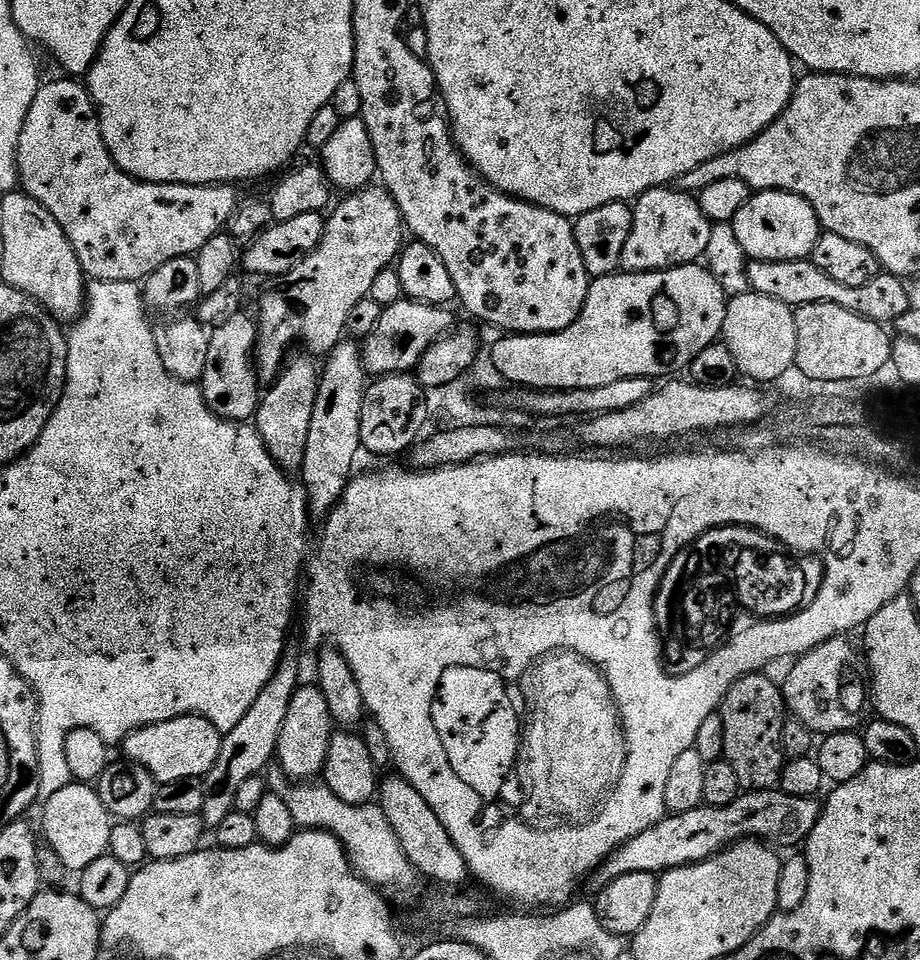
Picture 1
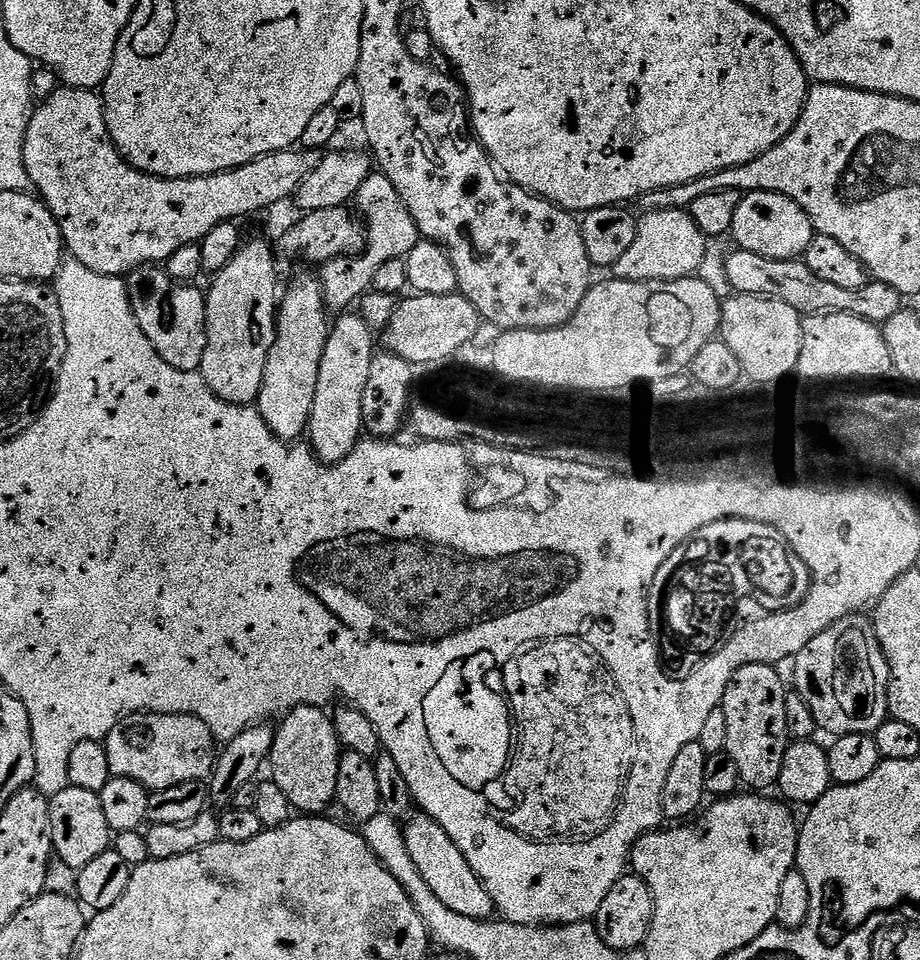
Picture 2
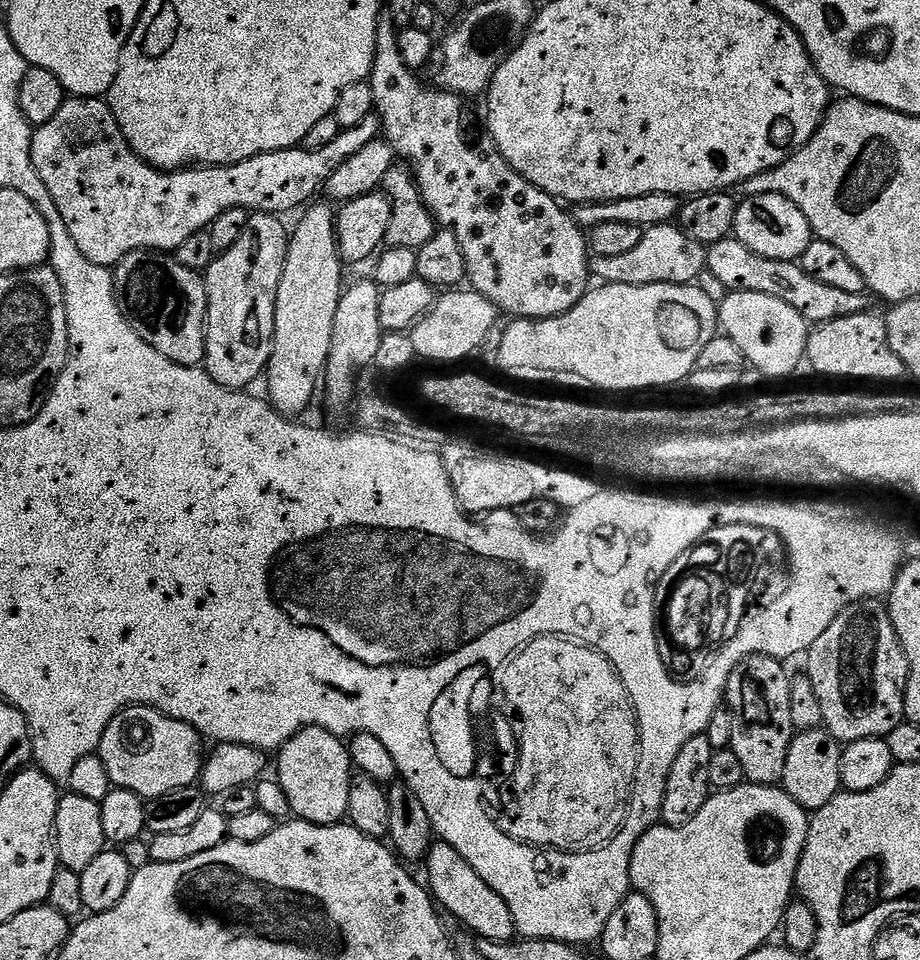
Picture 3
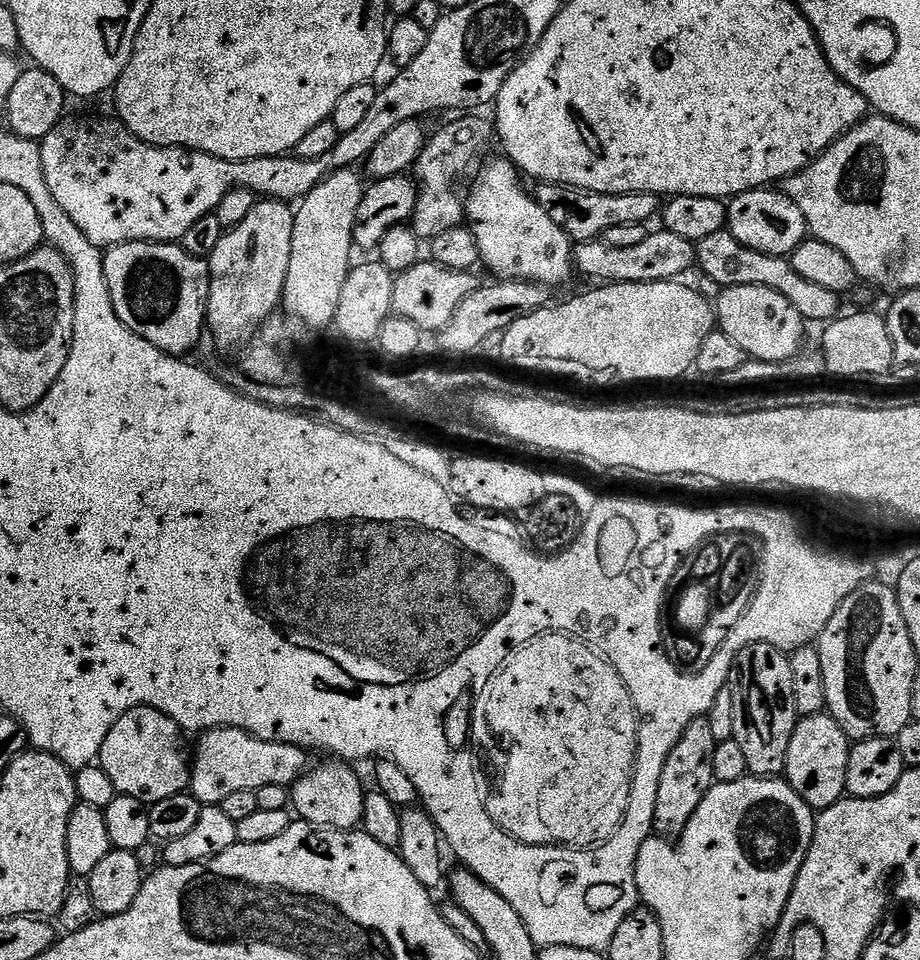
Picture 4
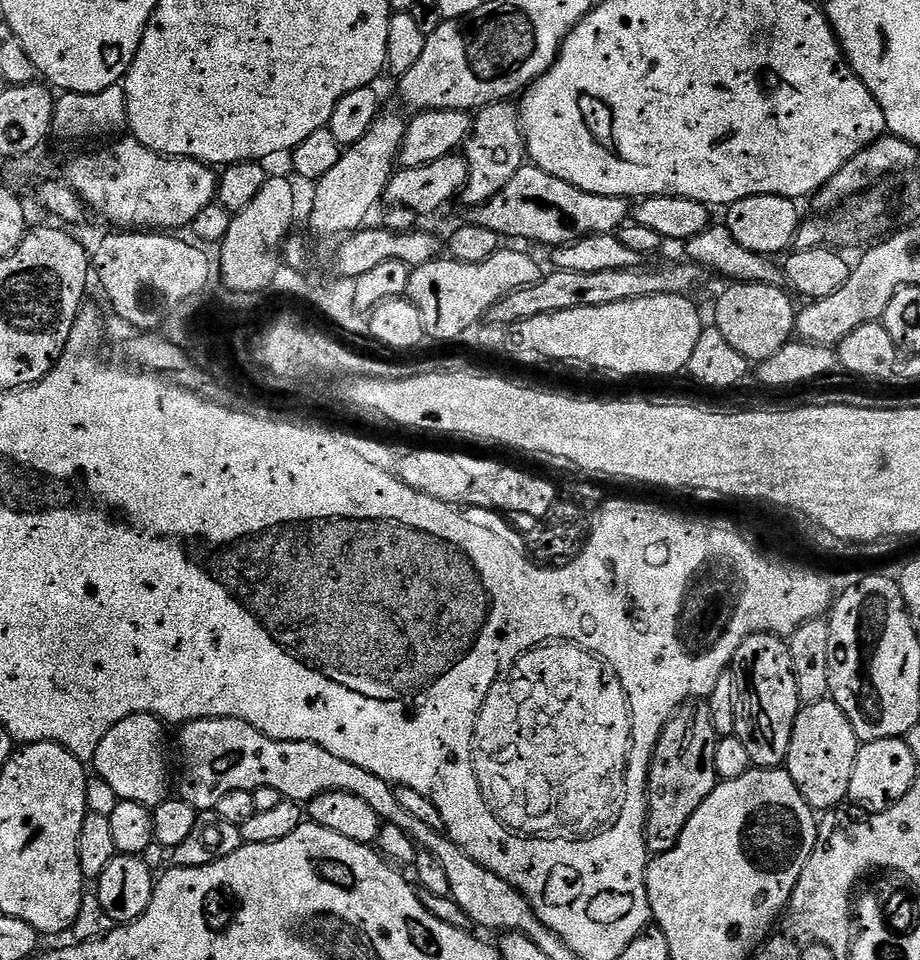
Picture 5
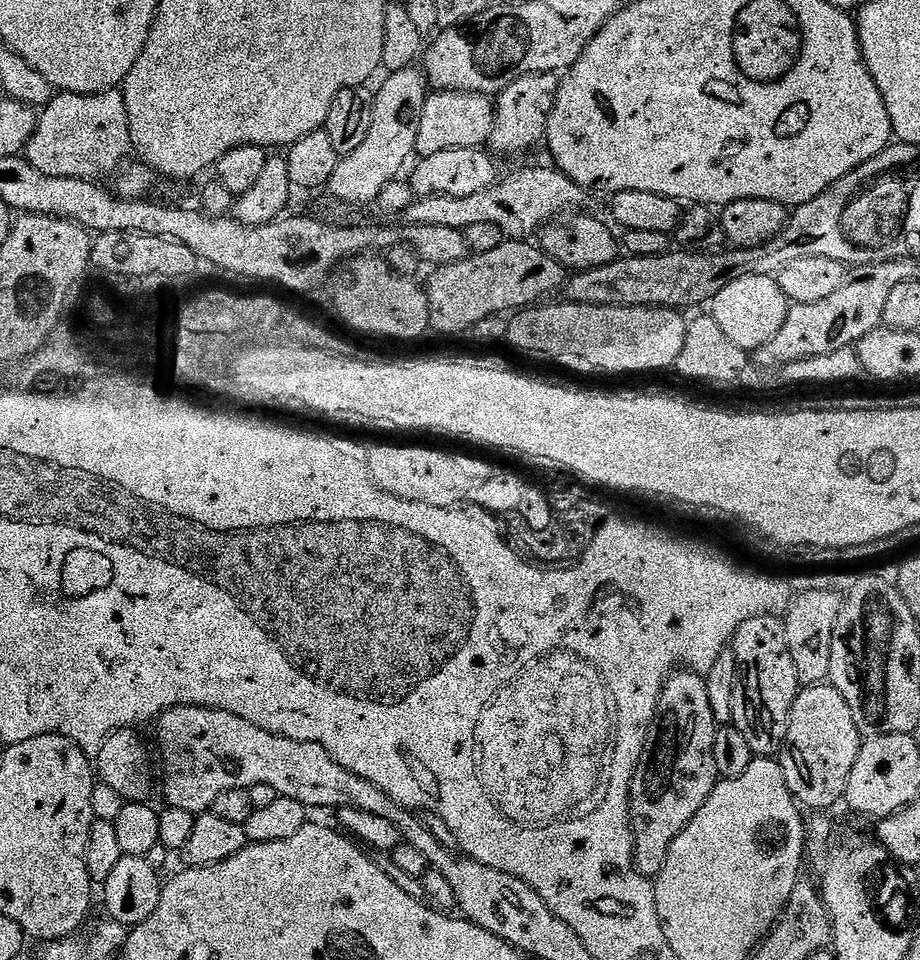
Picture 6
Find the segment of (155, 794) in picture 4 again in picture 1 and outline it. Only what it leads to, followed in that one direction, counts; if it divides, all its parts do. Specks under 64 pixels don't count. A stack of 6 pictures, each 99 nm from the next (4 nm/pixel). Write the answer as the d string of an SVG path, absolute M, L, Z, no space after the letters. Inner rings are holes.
M179 716L170 722L158 722L145 728L135 728L124 737L123 755L137 764L145 764L157 785L182 782L182 778L203 778L218 762L222 734L201 716Z

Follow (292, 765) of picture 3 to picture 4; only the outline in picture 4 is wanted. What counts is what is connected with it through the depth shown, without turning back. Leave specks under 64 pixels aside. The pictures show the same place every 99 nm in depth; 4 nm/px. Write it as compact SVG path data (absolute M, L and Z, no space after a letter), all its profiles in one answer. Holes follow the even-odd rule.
M328 758L325 764L309 767L304 775L296 779L295 784L290 788L290 804L294 809L295 815L303 823L312 824L316 828L331 828L334 832L350 832L359 829L363 825L362 806L366 795L366 787L360 781L360 776L355 772L351 763L345 762L339 758Z

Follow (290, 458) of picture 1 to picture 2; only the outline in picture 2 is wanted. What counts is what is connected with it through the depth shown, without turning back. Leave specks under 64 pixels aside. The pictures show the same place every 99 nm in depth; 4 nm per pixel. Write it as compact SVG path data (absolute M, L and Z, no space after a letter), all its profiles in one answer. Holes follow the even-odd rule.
M315 275L300 276L288 288L288 293L283 293L276 313L276 337L274 346L270 346L270 354L266 362L266 374L262 378L260 397L255 402L255 407L260 409L266 426L278 438L289 442L296 442L308 431L310 410L314 410L314 394L318 391L318 370L322 366L322 350L326 350L328 333L330 331L329 309L324 303L324 291L319 279Z

